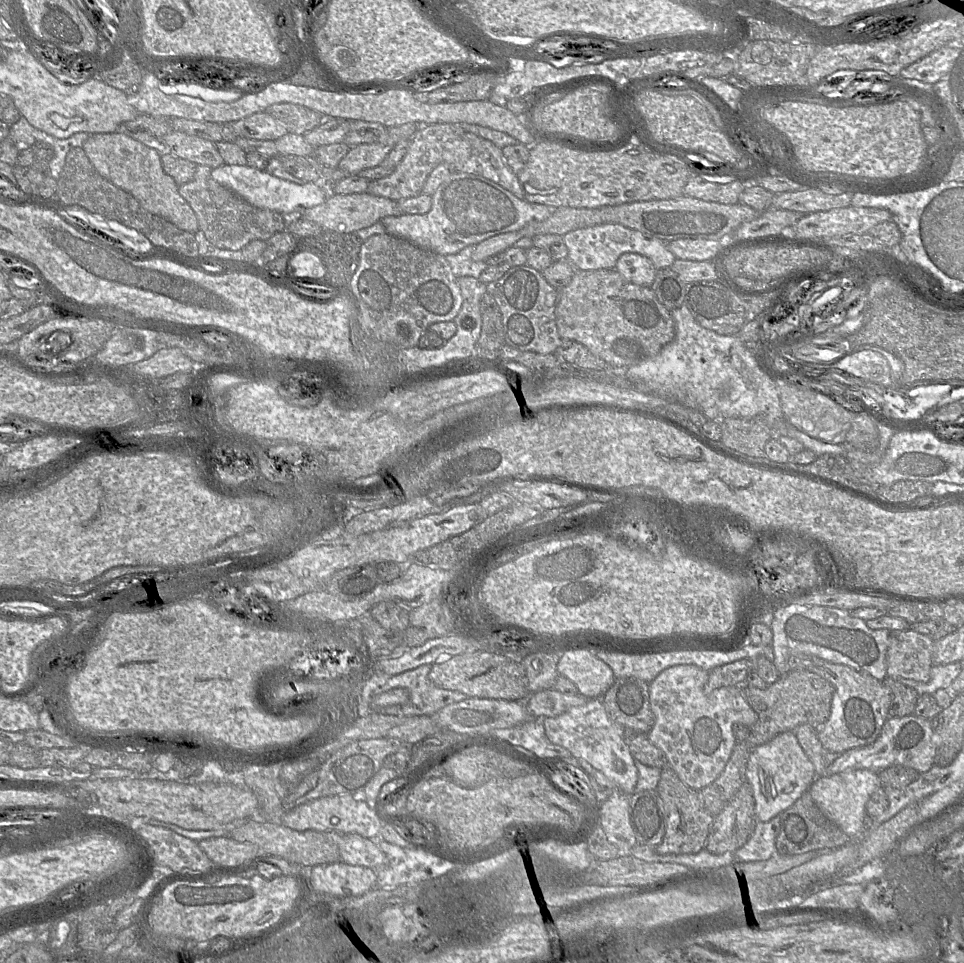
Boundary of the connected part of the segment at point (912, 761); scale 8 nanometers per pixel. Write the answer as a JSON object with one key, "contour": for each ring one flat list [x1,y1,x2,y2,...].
{"contour":[[914,714,904,717,889,717,882,727,878,738,870,745,857,747,838,754,837,759,827,767,825,775,833,775,849,769,867,769,879,773,884,769,901,765,916,770,919,774,925,773,935,764,936,747,931,721]]}

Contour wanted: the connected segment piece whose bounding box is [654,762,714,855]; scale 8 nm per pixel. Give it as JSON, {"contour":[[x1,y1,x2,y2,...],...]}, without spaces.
{"contour":[[667,764,660,769,656,791,665,807,665,831,661,842,654,847,656,853,690,854,704,849,704,843,713,818,701,803,700,791,684,784,675,771]]}

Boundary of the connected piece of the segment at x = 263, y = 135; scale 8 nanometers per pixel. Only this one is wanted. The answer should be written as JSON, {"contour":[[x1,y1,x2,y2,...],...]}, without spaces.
{"contour":[[259,112,232,123,238,137,253,140,271,140,286,135,285,125,266,112]]}

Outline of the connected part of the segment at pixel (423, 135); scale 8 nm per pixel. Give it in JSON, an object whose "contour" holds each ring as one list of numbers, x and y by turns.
{"contour":[[453,123,421,125,411,138,406,155,393,172,381,179,371,181,366,192,393,201,415,197,422,193,426,179,439,164,446,164,452,172,479,174,497,183,519,199,524,199,519,179,505,162,502,150,491,141]]}

